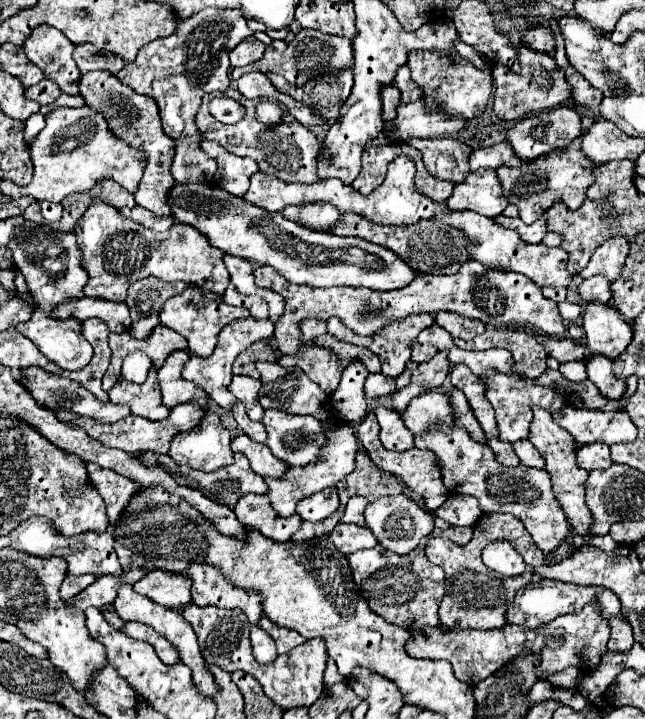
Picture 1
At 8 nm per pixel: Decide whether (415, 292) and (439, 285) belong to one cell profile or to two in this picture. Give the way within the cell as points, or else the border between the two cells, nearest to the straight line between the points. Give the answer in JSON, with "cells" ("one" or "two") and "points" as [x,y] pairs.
{"cells":"one","points":[[427,292]]}

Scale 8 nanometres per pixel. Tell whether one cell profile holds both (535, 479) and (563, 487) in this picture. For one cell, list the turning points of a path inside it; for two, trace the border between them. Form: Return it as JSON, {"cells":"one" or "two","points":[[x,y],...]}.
{"cells":"two","points":[[545,469],[549,473],[554,495],[561,505],[570,526],[570,536],[567,536],[552,553]]}

